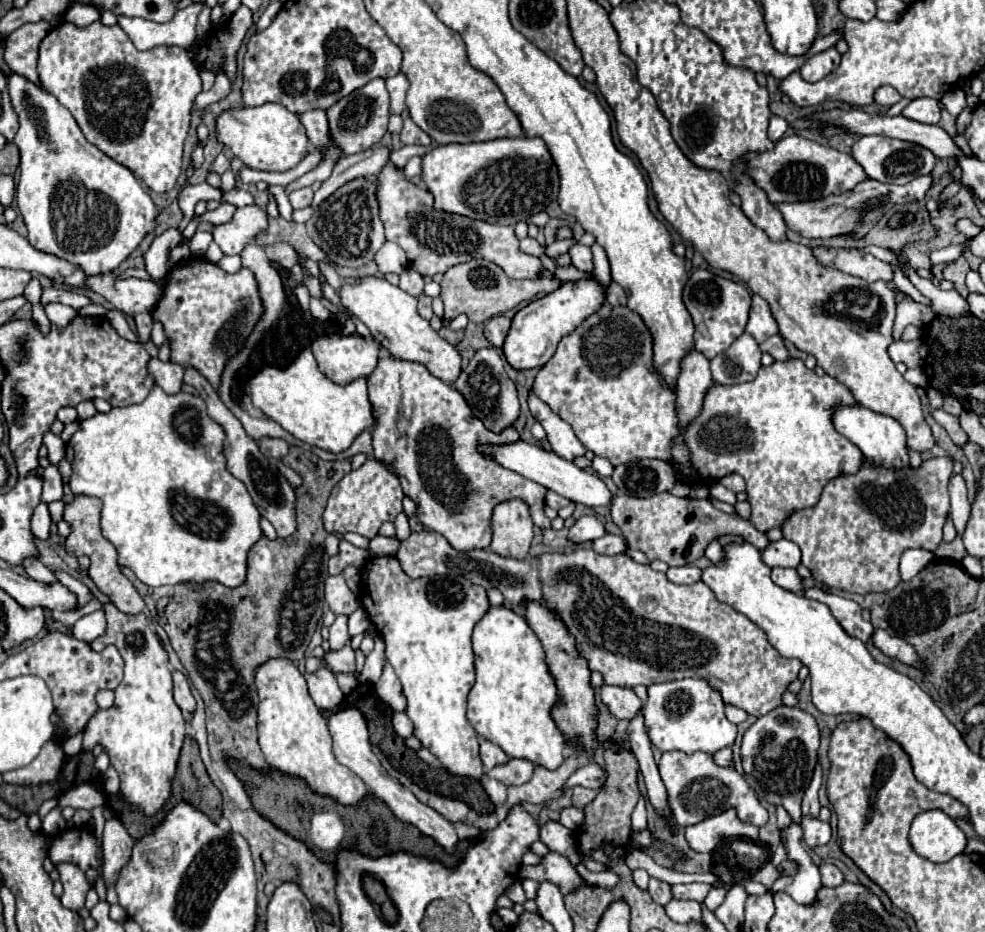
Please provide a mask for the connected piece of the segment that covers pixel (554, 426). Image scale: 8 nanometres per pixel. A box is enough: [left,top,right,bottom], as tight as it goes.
[528,389,586,461]

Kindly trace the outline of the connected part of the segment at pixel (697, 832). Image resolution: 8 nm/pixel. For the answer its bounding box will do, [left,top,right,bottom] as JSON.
[684,809,758,853]

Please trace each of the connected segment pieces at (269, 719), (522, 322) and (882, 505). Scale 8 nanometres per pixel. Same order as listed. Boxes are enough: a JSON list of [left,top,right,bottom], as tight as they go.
[[256,659,372,805],[502,277,606,371],[782,457,952,593]]

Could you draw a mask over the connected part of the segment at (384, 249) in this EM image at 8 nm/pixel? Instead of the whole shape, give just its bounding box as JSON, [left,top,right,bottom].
[374,241,408,273]

